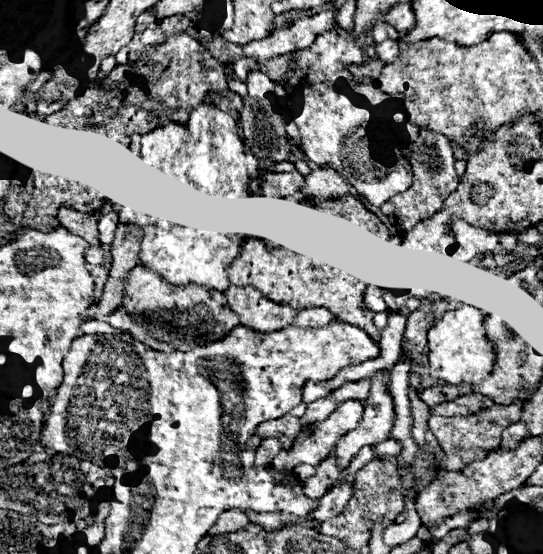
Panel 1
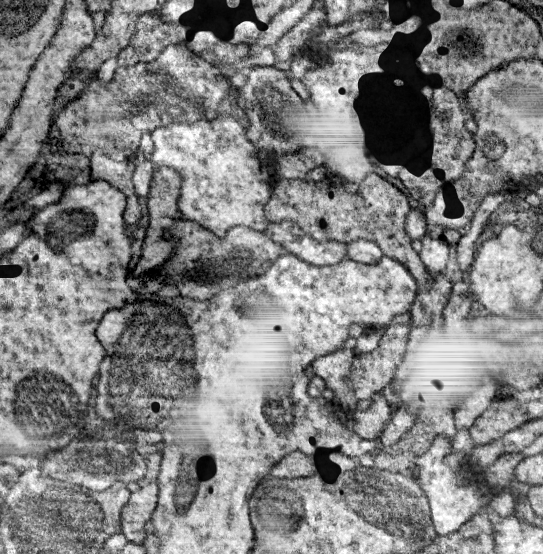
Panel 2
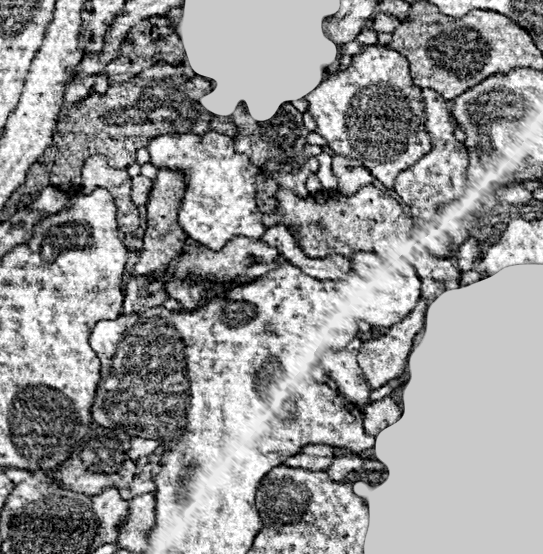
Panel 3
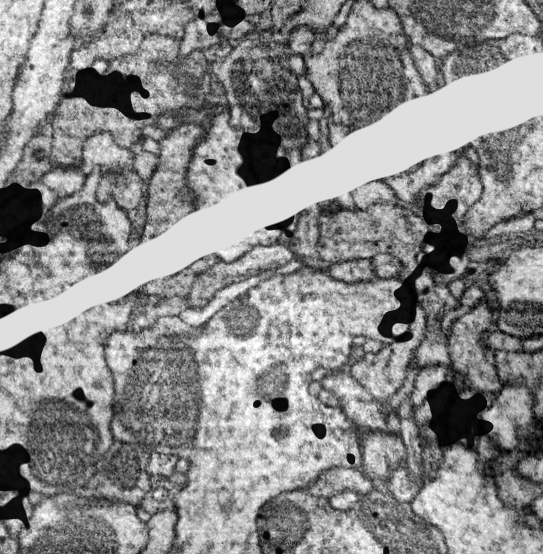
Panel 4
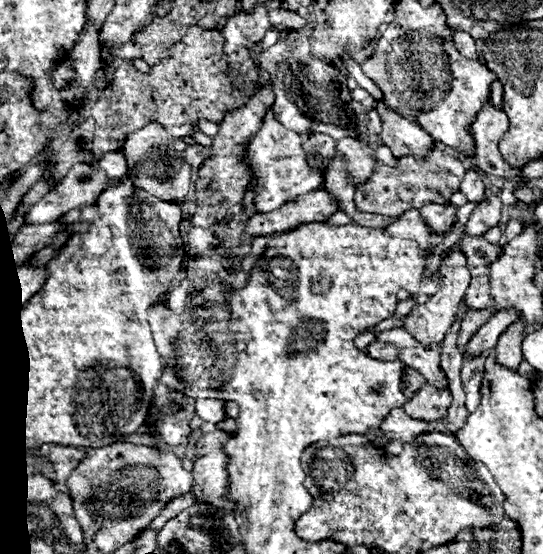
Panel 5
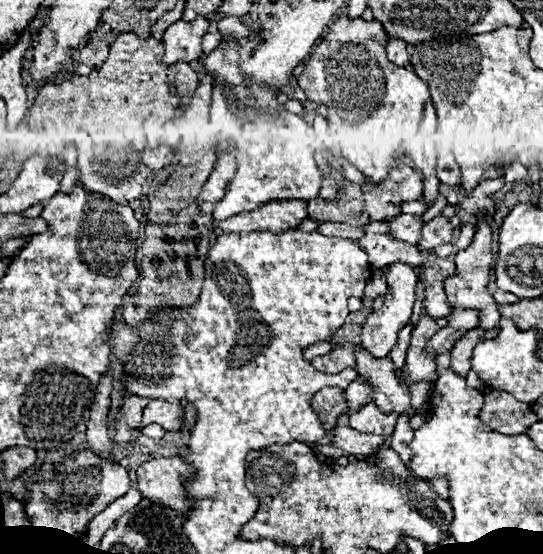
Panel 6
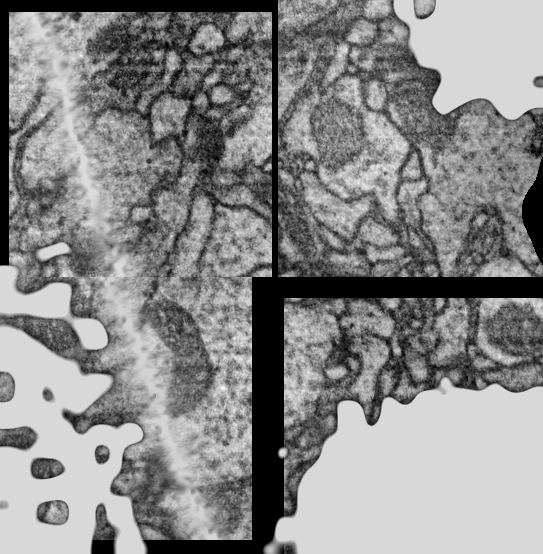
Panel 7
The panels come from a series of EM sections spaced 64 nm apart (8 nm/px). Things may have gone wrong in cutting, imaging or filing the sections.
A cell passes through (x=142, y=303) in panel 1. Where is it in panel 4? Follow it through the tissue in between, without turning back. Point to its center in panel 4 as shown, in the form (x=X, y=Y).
(x=265, y=258)

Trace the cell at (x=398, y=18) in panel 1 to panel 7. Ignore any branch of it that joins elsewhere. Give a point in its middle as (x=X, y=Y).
(x=379, y=7)

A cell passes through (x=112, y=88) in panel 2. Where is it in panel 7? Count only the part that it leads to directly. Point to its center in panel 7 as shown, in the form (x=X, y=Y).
(x=117, y=168)

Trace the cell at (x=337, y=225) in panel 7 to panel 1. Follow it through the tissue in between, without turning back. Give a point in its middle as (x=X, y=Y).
(x=326, y=184)

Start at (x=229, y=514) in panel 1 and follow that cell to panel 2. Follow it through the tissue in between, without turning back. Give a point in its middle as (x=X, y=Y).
(x=296, y=465)

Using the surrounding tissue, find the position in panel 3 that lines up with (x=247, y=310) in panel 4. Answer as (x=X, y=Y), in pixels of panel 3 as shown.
(x=235, y=306)

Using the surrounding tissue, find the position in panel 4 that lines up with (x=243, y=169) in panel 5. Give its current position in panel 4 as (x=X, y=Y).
(x=195, y=181)

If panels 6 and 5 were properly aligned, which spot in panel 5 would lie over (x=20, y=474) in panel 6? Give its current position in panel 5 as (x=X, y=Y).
(x=75, y=475)

